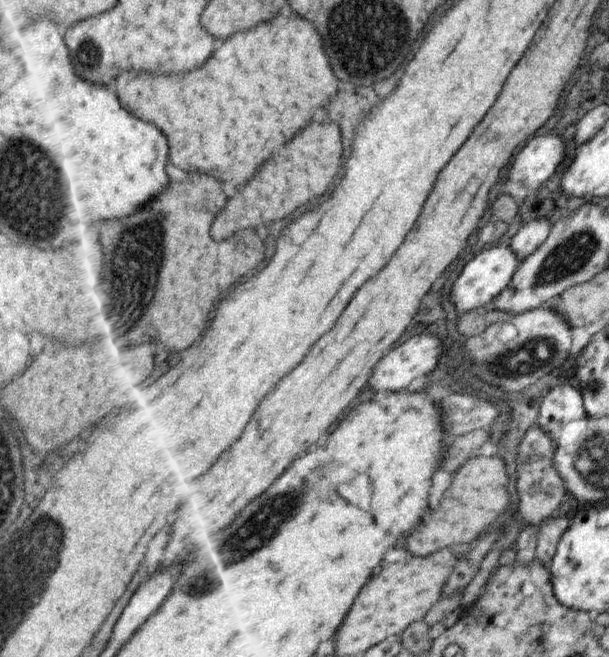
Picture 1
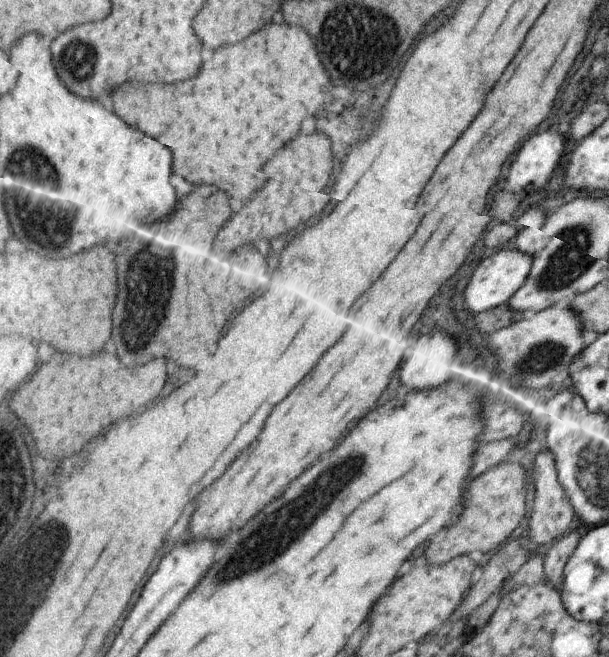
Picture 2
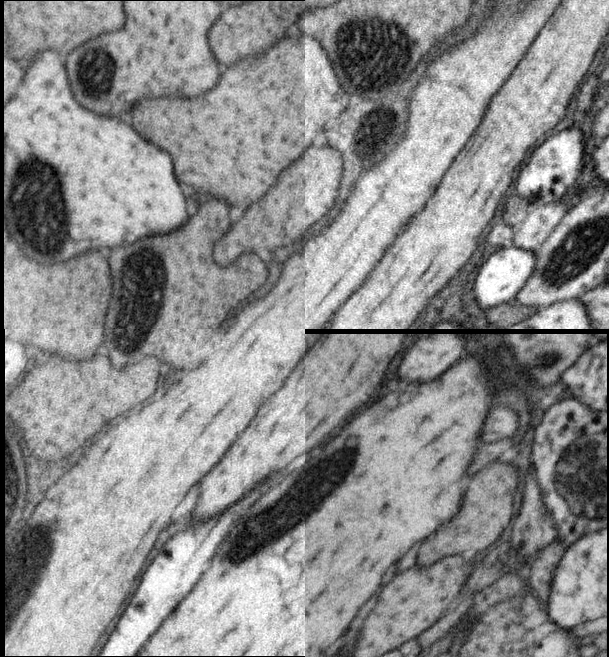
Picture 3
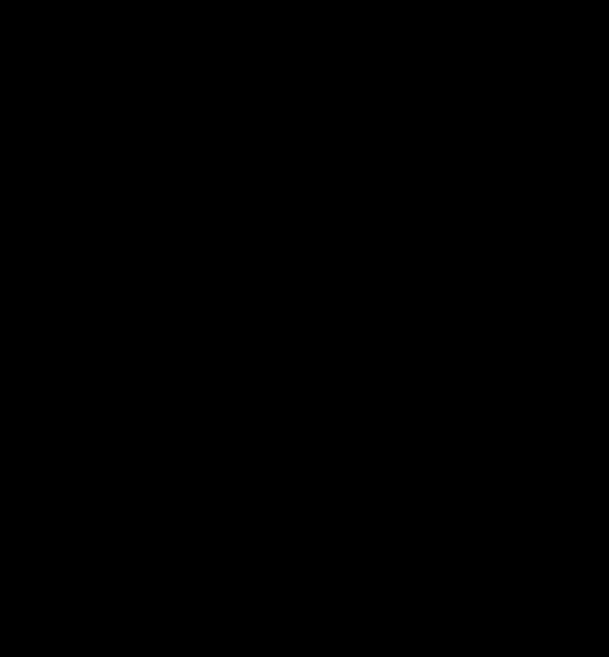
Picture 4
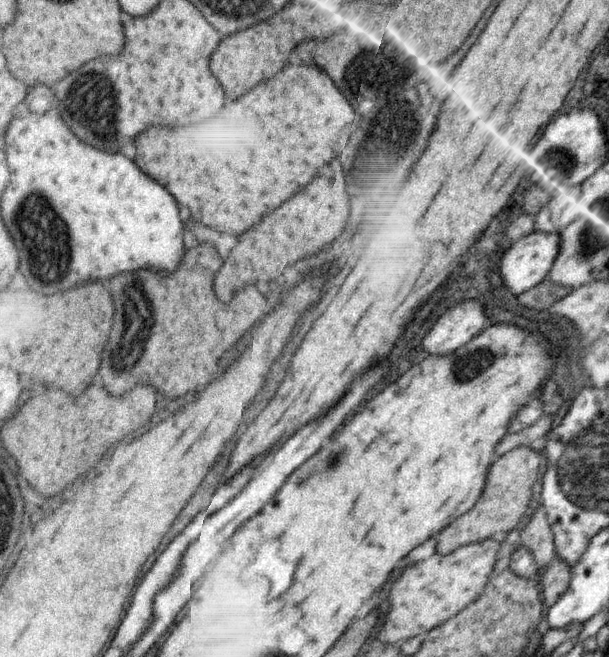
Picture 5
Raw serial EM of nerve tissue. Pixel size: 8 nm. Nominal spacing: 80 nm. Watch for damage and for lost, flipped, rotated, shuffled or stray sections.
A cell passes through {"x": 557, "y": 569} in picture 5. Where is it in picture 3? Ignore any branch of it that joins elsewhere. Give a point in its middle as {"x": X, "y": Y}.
{"x": 543, "y": 571}

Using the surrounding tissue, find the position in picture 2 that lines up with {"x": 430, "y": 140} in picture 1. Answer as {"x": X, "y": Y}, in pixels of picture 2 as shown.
{"x": 421, "y": 141}

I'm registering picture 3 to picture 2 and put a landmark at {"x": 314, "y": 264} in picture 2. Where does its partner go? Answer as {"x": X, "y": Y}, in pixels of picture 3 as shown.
{"x": 312, "y": 264}

